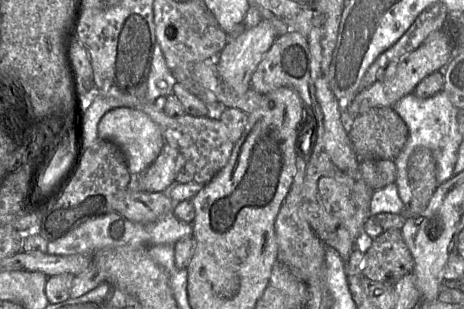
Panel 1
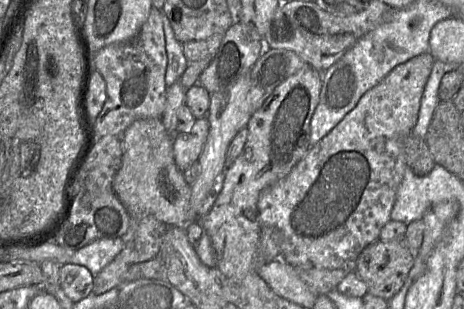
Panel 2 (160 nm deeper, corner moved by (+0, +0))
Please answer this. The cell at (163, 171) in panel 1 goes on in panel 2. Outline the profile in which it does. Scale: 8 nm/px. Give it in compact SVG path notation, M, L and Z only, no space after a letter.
M203 117L195 120L187 132L177 133L173 139L174 160L182 172L198 161L209 133L209 120Z

